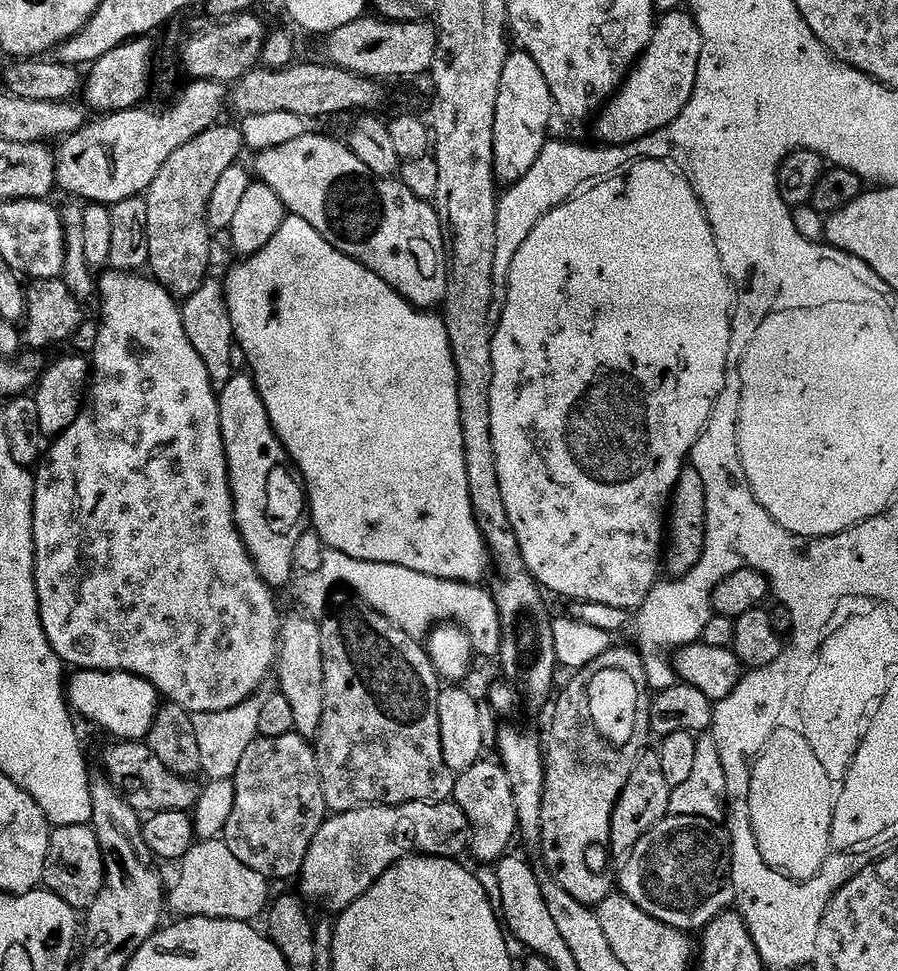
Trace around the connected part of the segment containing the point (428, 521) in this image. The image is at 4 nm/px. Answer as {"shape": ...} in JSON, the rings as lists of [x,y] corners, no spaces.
{"shape":[[[289,215],[282,222],[278,234],[274,234],[274,238],[270,240],[267,246],[255,252],[254,255],[241,259],[239,262],[241,264],[234,265],[229,270],[228,277],[223,277],[222,280],[224,296],[228,299],[230,322],[236,335],[236,348],[239,351],[244,351],[244,356],[248,359],[249,369],[247,368],[247,371],[256,384],[257,390],[260,391],[260,397],[266,406],[266,414],[270,414],[270,422],[274,426],[282,446],[287,450],[288,459],[294,465],[295,471],[306,489],[308,507],[310,509],[310,524],[317,535],[320,536],[325,549],[341,552],[350,558],[358,558],[362,562],[382,562],[390,566],[406,566],[406,570],[418,570],[418,574],[430,574],[434,578],[457,580],[463,584],[480,584],[483,581],[483,576],[487,574],[488,568],[490,572],[490,553],[482,530],[476,521],[474,506],[470,502],[470,482],[466,478],[466,450],[462,442],[462,418],[458,410],[458,378],[456,377],[454,354],[450,350],[450,338],[444,325],[443,315],[437,314],[432,310],[418,309],[410,302],[406,302],[390,286],[386,286],[386,282],[382,282],[382,278],[378,278],[378,274],[374,274],[370,270],[366,270],[366,266],[354,262],[354,258],[334,250],[334,246],[330,246],[330,242],[326,242],[326,238],[322,238],[322,234],[318,234],[318,230],[314,230],[314,226],[310,226],[310,222],[306,222],[294,215]]]}

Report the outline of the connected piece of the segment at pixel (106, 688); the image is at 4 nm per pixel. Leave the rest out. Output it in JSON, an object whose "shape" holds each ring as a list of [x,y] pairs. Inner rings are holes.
{"shape":[[[76,670],[66,684],[68,703],[77,717],[85,716],[92,724],[105,728],[117,741],[143,741],[151,731],[162,707],[156,687],[141,676],[129,672],[89,672]]]}

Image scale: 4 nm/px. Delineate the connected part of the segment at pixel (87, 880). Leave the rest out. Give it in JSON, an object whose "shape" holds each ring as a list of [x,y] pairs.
{"shape":[[[89,825],[52,828],[50,850],[46,854],[43,883],[46,885],[47,891],[53,892],[55,896],[62,898],[69,906],[77,910],[86,910],[96,901],[98,894],[104,889],[104,855],[98,846],[96,832]]]}

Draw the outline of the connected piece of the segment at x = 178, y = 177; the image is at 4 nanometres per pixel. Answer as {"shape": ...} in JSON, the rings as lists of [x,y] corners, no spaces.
{"shape":[[[221,122],[216,127],[198,134],[186,146],[178,146],[170,158],[166,158],[166,166],[158,170],[158,178],[148,188],[146,193],[146,213],[149,240],[149,260],[147,267],[157,283],[178,300],[187,299],[190,294],[204,284],[209,275],[208,268],[212,264],[212,236],[208,226],[208,203],[214,194],[214,186],[218,186],[218,178],[222,178],[225,170],[230,170],[240,159],[240,151],[245,151],[244,136],[239,127],[231,128],[227,122]]]}

